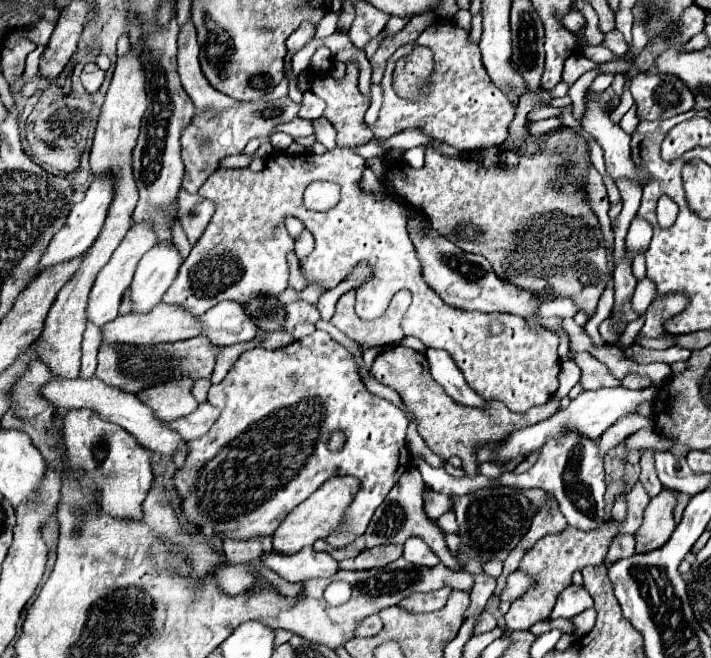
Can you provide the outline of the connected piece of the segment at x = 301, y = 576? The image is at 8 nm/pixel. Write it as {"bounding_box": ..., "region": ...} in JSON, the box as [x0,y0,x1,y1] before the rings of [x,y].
{"bounding_box":[262,547,340,583],"region":[[[304,547],[296,555],[278,555],[272,551],[262,557],[262,563],[290,583],[304,583],[316,577],[332,577],[340,571],[338,561],[330,557],[330,553],[320,553],[312,547]]]}

